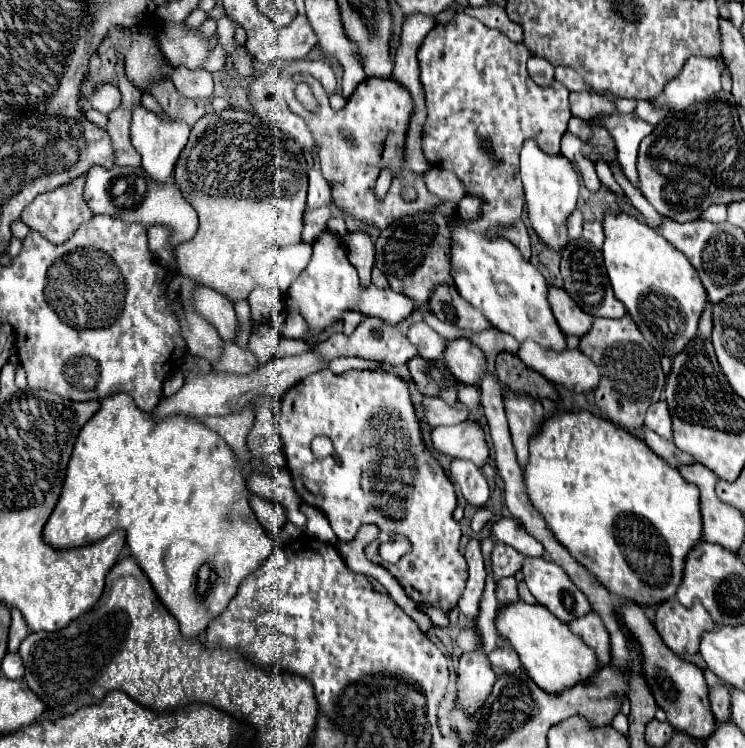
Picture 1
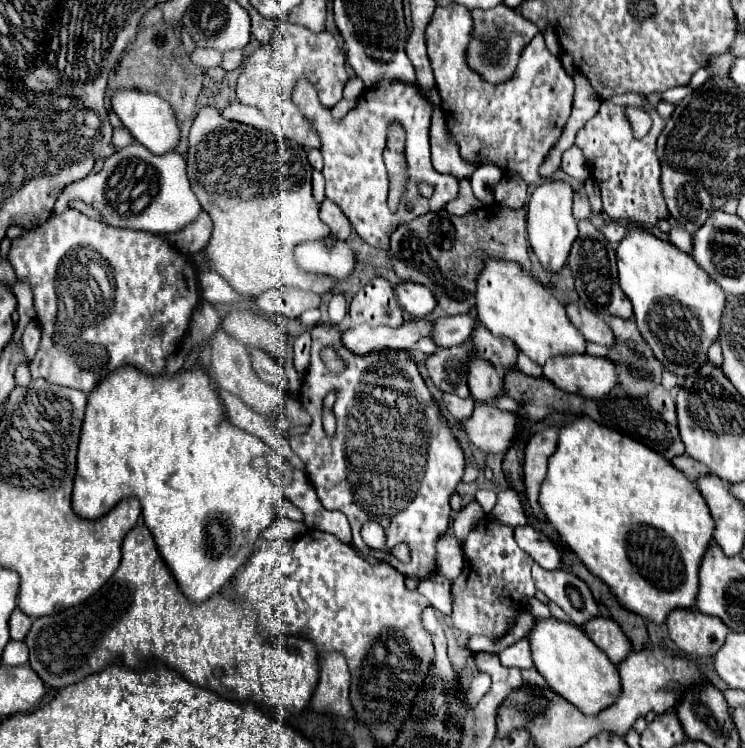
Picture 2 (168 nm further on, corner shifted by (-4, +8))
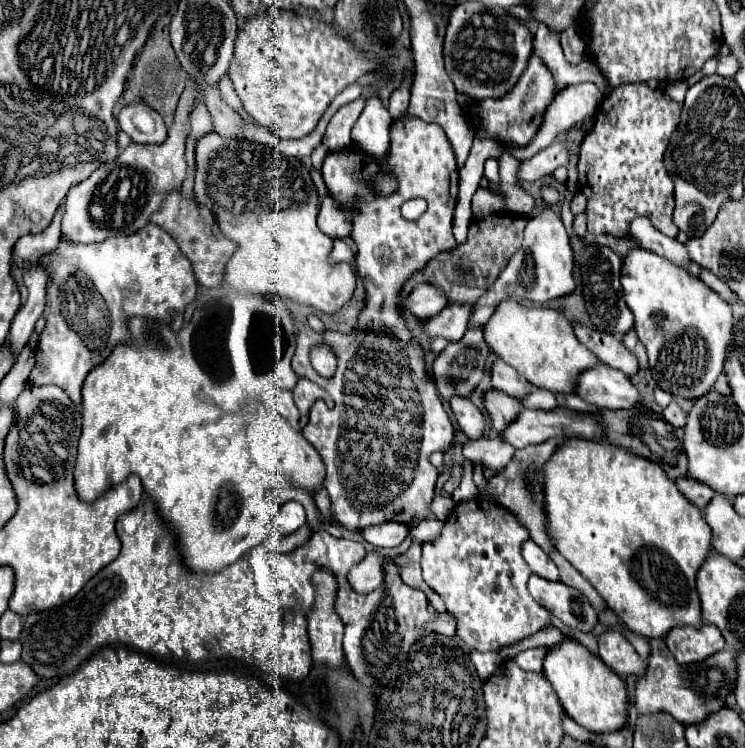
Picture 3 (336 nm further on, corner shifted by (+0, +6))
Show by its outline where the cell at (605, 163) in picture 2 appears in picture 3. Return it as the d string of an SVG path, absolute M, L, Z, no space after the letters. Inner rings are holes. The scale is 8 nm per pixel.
M646 82L620 86L616 88L602 104L594 116L592 130L586 134L580 146L580 160L578 160L578 188L588 198L588 232L602 234L610 232L614 236L626 236L630 222L636 216L648 216L652 224L666 236L676 238L678 228L672 222L672 208L674 208L674 184L664 168L664 150L680 120L682 104L674 102L662 90L650 88Z

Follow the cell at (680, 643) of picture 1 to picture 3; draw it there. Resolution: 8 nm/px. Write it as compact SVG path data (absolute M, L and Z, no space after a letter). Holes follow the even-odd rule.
M702 624L700 628L694 626L672 628L666 636L666 644L680 664L702 662L704 658L726 648L724 636L712 624Z

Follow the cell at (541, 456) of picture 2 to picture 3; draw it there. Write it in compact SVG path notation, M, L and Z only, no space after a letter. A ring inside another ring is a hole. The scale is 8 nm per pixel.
M552 438L552 440L546 440L542 444L534 444L534 446L526 446L522 450L516 450L514 458L510 460L510 464L498 472L494 478L488 480L488 488L490 492L494 492L498 496L498 502L502 506L506 506L508 510L512 510L512 514L516 514L520 518L520 522L524 522L524 528L530 532L530 538L556 562L558 570L560 570L560 580L566 582L568 586L574 586L574 588L580 588L580 592L584 592L584 596L592 602L592 606L596 610L602 610L606 604L604 600L596 594L596 590L584 580L584 576L556 550L554 542L550 540L548 532L546 532L546 526L544 526L544 494L542 494L542 466L548 462L548 458L554 454L558 446L558 440Z

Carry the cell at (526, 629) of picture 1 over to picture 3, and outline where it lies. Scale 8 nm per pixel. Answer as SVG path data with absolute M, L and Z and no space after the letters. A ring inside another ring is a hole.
M564 636L560 644L548 648L548 658L544 658L544 676L552 684L566 714L586 730L614 732L626 724L628 694L624 680L578 640Z

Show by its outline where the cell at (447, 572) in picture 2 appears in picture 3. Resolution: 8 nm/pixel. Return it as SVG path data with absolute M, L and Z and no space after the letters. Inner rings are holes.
M430 518L430 520L424 520L420 522L418 526L414 526L410 530L410 538L412 538L412 544L422 544L422 542L430 542L432 538L436 538L436 534L440 532L440 526L444 526L444 522L436 520L436 518Z

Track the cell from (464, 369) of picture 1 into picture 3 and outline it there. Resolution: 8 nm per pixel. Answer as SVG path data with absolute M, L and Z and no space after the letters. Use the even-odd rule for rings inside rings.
M488 390L484 392L482 396L484 400L484 408L490 416L490 422L492 422L492 428L500 434L504 430L506 424L510 424L516 414L520 412L520 402L500 390Z

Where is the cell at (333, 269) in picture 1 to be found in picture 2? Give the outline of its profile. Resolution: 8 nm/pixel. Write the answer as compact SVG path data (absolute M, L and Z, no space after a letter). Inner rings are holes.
M404 282L396 288L396 294L398 294L400 306L416 318L424 318L424 316L432 314L432 310L436 308L432 292L420 284Z

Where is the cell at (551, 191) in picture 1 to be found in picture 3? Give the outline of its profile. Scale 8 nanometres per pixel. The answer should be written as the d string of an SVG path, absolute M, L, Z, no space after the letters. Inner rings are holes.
M544 206L540 212L532 218L528 218L526 230L524 230L524 242L518 254L514 254L506 266L506 270L500 274L500 278L484 292L484 296L472 306L470 314L470 328L484 326L488 318L492 316L494 308L500 304L500 300L512 298L512 300L534 300L534 302L546 302L558 296L564 296L574 290L574 256L570 246L570 236L562 224L562 218L552 208Z

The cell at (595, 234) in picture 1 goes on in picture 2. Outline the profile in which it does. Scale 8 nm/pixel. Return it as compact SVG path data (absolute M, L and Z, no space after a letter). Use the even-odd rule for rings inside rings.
M616 222L604 224L604 226L602 226L602 232L604 232L604 236L606 236L614 246L618 246L618 242L626 236L626 228L620 226L620 224L616 224Z

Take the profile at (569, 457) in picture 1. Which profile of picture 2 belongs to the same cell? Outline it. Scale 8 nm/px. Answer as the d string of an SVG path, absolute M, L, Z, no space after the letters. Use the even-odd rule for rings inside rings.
M588 416L584 418L576 418L572 424L562 426L560 428L560 438L558 438L558 448L552 454L552 458L548 460L548 474L540 486L540 498L538 498L546 520L556 528L556 532L560 534L562 542L578 556L578 560L594 574L598 576L608 588L610 592L616 596L616 600L620 602L622 608L626 608L628 612L634 612L654 624L662 624L668 616L668 612L672 612L674 608L694 608L696 602L696 594L698 594L698 568L700 568L700 560L708 548L708 542L712 540L714 534L714 520L708 512L706 500L702 498L700 490L696 488L696 484L692 484L680 470L676 470L668 460L664 460L658 452L650 450L648 446L644 446L642 442L636 442L628 436L622 436L620 432L612 430L612 428L604 428L592 420L588 420Z

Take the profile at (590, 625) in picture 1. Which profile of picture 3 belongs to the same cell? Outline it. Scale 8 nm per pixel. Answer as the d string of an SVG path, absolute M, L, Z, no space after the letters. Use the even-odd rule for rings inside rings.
M608 630L598 636L598 654L618 676L642 676L646 670L646 664L636 654L634 646L616 630Z

